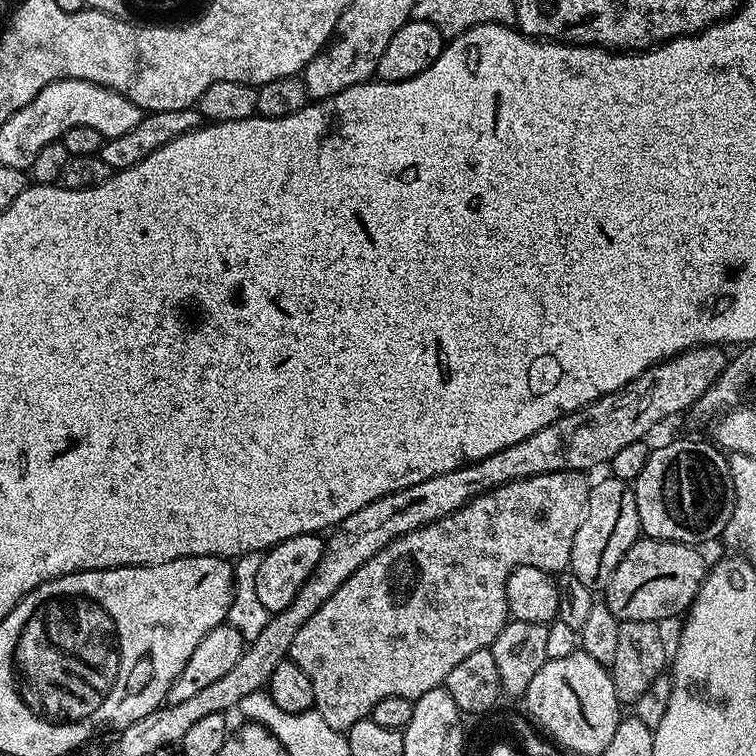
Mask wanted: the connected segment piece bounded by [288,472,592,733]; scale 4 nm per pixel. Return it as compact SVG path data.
M551 472L531 476L525 480L512 480L508 484L491 488L489 492L484 492L463 504L454 514L430 522L405 536L397 536L394 542L378 550L374 558L358 566L358 570L354 570L354 574L350 574L350 578L346 578L346 582L342 582L342 586L338 586L338 590L334 590L334 594L330 594L330 598L322 602L314 618L310 618L310 622L306 622L302 630L298 630L297 636L294 637L294 646L290 646L288 651L290 659L302 666L306 678L310 678L310 686L314 686L315 712L322 714L322 718L326 718L327 724L334 726L334 730L347 733L348 728L354 726L354 722L371 717L374 706L378 706L382 698L401 696L415 701L416 697L441 687L450 670L454 670L454 666L458 666L462 658L474 654L474 650L491 648L494 638L498 638L498 634L510 619L506 602L506 582L509 574L518 566L538 566L538 570L559 574L571 565L574 534L578 534L578 526L582 526L588 513L588 499L592 489L588 478L583 472Z

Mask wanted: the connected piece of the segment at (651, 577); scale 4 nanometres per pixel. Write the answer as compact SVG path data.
M641 538L626 550L618 570L610 578L606 589L606 603L610 614L622 620L654 620L665 622L671 616L683 617L692 607L694 598L708 575L709 565L699 547L679 544L673 540Z

